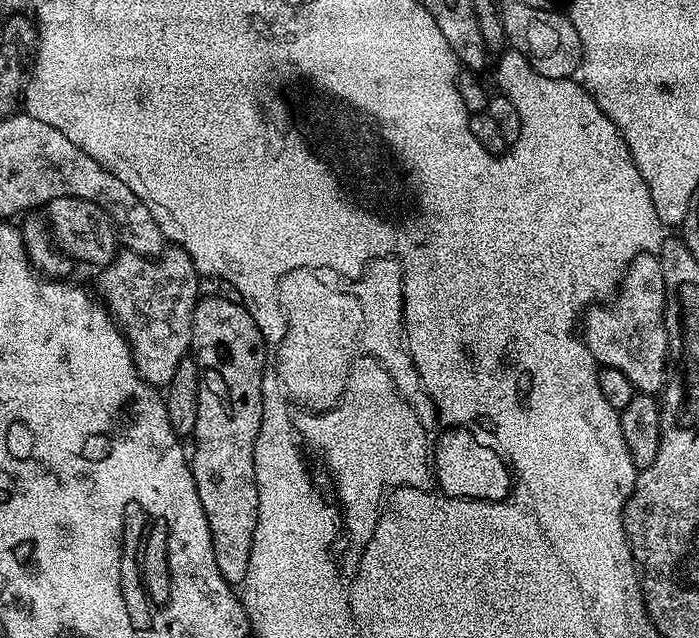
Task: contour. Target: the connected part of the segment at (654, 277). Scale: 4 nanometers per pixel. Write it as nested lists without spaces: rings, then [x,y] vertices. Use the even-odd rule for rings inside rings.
[[[659,255],[634,257],[611,303],[589,307],[583,313],[582,339],[597,365],[620,370],[637,393],[664,391],[668,378],[668,331],[664,326],[664,283]]]

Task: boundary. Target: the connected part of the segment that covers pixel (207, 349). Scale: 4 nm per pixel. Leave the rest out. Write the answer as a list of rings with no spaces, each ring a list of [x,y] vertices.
[[[217,294],[206,296],[197,299],[196,308],[192,312],[190,352],[200,368],[200,389],[198,390],[198,418],[196,419],[196,431],[194,433],[196,445],[190,448],[190,463],[192,466],[192,477],[198,490],[198,498],[202,502],[202,510],[206,510],[206,522],[210,526],[210,538],[214,542],[214,562],[218,562],[218,570],[222,574],[222,578],[226,578],[228,584],[240,586],[243,585],[246,578],[246,570],[250,566],[250,546],[254,538],[254,526],[258,526],[258,490],[256,489],[256,479],[254,478],[254,446],[260,433],[260,423],[264,413],[265,392],[262,390],[262,378],[264,377],[266,349],[264,346],[264,335],[260,333],[254,318],[244,309],[243,304],[227,300]]]

